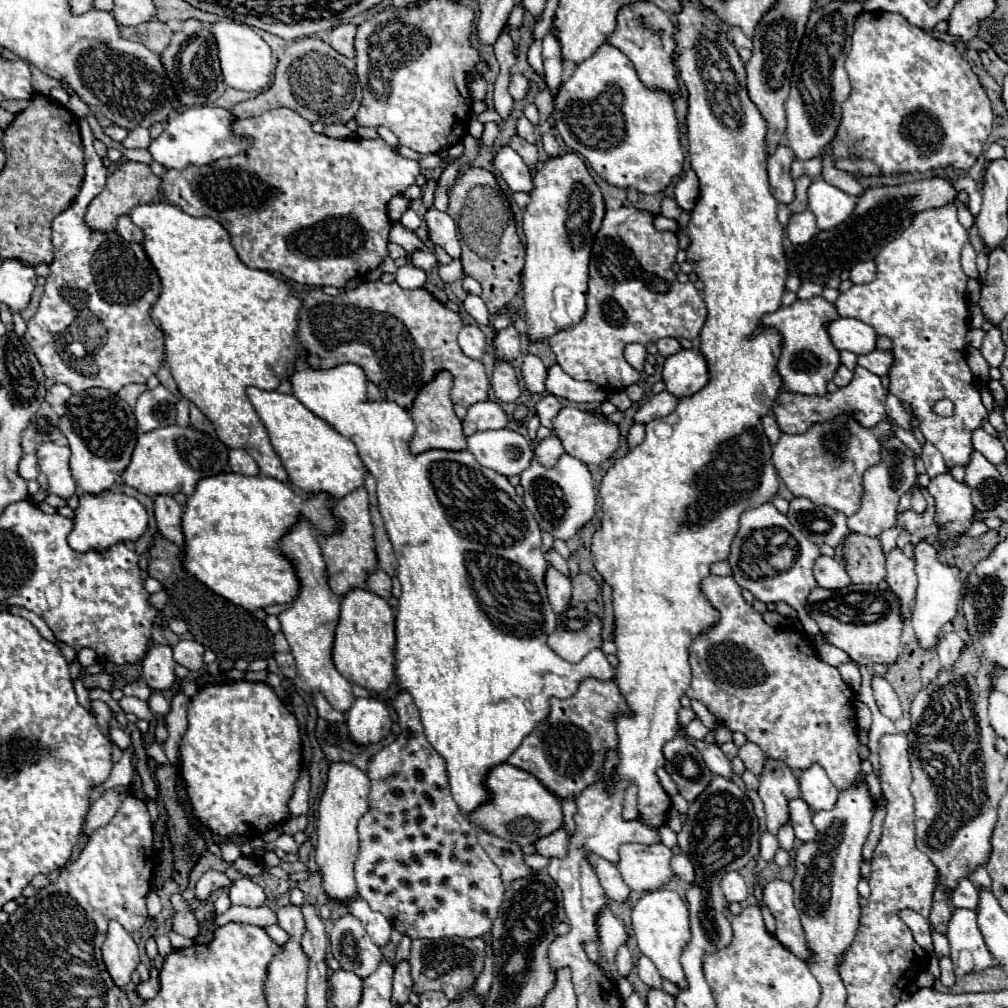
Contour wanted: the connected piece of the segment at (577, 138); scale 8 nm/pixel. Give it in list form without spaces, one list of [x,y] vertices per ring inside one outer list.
[[[604,42],[596,52],[580,62],[572,76],[562,84],[556,96],[556,128],[566,146],[586,158],[594,172],[598,172],[608,184],[620,188],[636,188],[638,192],[660,192],[674,176],[682,172],[684,152],[680,146],[678,124],[672,108],[672,98],[660,88],[648,88],[640,82],[632,62],[616,50],[610,42]]]

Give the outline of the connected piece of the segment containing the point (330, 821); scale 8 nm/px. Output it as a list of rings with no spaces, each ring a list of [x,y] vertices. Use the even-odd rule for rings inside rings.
[[[330,762],[328,770],[328,782],[324,788],[324,794],[320,798],[318,806],[318,842],[316,842],[316,864],[320,866],[322,874],[322,888],[326,894],[334,900],[348,902],[358,896],[358,888],[354,882],[354,862],[358,854],[358,834],[356,834],[356,824],[362,814],[368,812],[368,794],[370,794],[372,782],[368,782],[368,774],[362,772],[358,766],[348,764],[348,762]]]

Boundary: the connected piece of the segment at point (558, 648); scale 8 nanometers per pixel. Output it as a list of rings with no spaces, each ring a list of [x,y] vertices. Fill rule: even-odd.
[[[570,608],[556,616],[556,630],[548,636],[548,646],[566,662],[580,662],[590,650],[602,646],[602,622],[580,608]]]

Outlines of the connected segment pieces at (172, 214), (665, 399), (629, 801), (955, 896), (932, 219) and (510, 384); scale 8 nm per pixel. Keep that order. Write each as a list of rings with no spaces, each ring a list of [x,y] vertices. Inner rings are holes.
[[[166,202],[136,206],[130,212],[130,218],[144,232],[144,252],[148,254],[148,260],[160,278],[160,296],[150,308],[150,316],[160,324],[164,334],[166,366],[170,368],[180,394],[194,402],[214,424],[220,442],[224,442],[228,448],[260,452],[266,456],[266,462],[256,462],[260,474],[288,484],[288,474],[270,444],[262,420],[256,416],[256,410],[246,396],[246,388],[256,386],[260,390],[276,390],[278,384],[290,376],[298,354],[294,340],[294,320],[298,318],[302,302],[290,296],[290,288],[282,280],[242,264],[228,240],[228,232],[214,218],[194,218]]]
[[[666,390],[652,396],[650,400],[646,400],[634,414],[634,424],[646,424],[650,420],[656,420],[656,418],[664,418],[668,416],[678,404],[678,398],[668,394]]]
[[[628,786],[626,794],[624,794],[624,820],[636,820],[640,818],[640,810],[636,806],[636,786]]]
[[[962,878],[958,882],[958,886],[956,886],[956,890],[952,890],[950,902],[956,908],[970,908],[970,910],[974,910],[978,906],[978,890],[976,890],[976,886],[968,878]]]
[[[954,202],[920,212],[912,224],[874,258],[876,280],[854,284],[836,300],[840,316],[858,318],[870,324],[878,336],[892,340],[892,366],[888,392],[908,402],[920,422],[920,430],[944,456],[948,468],[968,464],[972,454],[970,432],[988,418],[980,400],[978,384],[966,364],[968,304],[964,288],[968,276],[960,268],[960,254],[968,242],[966,228],[958,222]],[[948,398],[954,404],[954,418],[932,412],[936,400]]]
[[[508,362],[496,364],[490,384],[492,384],[492,390],[500,402],[516,402],[516,398],[520,396],[518,376]]]

